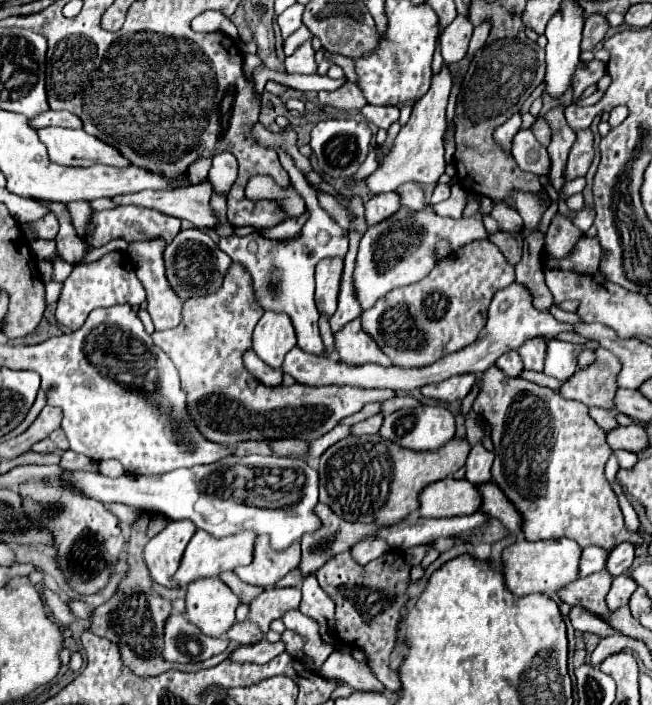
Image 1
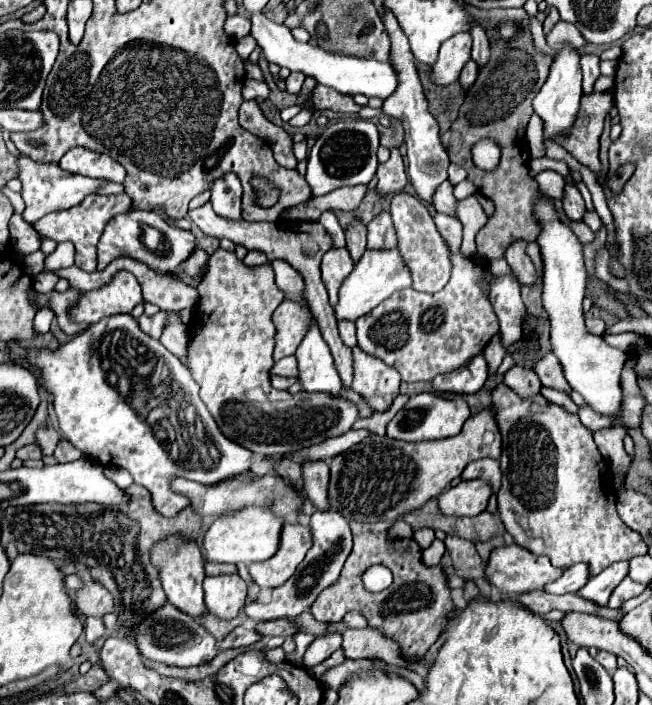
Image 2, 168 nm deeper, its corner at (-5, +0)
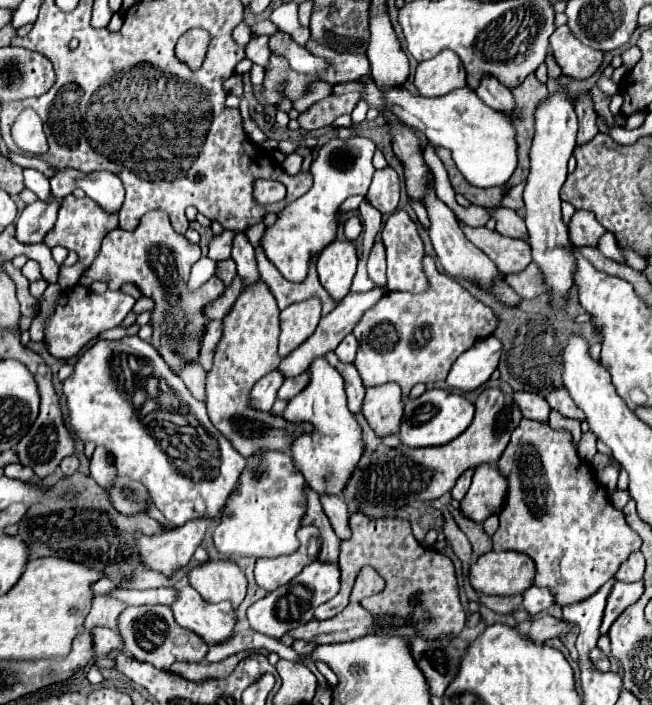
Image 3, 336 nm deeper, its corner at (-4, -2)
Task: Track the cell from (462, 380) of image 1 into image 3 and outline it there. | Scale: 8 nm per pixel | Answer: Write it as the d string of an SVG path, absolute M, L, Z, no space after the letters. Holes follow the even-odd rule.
M495 335L479 339L475 347L465 351L451 367L447 385L459 391L471 391L481 387L497 369L503 345Z

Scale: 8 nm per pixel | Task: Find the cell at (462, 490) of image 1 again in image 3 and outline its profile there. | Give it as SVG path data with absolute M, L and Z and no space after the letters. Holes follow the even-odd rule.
M479 465L473 473L471 489L461 501L465 517L475 523L483 523L489 515L497 515L505 503L507 479L493 465Z

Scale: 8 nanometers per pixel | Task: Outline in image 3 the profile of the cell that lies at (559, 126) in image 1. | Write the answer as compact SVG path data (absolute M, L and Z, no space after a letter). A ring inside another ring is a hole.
M575 211L569 225L569 239L573 247L597 247L605 229L597 223L591 211Z

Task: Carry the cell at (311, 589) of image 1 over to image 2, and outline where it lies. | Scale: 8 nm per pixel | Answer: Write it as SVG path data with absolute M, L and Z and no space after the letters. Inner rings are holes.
M336 631L336 633L326 633L326 635L322 635L322 637L316 637L316 639L308 645L308 649L306 649L304 657L302 657L302 665L304 665L306 669L310 669L310 667L322 663L322 661L328 659L340 645L342 645L342 637L340 637L338 631Z

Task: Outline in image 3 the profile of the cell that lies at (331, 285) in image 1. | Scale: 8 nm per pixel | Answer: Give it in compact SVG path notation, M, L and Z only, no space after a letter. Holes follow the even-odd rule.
M335 239L323 249L317 259L317 275L321 285L333 299L343 299L349 293L357 269L357 247L353 241Z

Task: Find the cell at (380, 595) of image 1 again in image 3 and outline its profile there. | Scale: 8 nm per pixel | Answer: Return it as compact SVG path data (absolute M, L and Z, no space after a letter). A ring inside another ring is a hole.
M363 513L351 515L351 539L341 541L339 569L341 569L341 589L339 593L315 609L317 619L331 619L349 605L349 595L361 567L373 567L387 583L381 595L361 599L361 607L373 615L397 615L407 617L413 625L423 631L423 637L435 639L441 633L461 633L465 627L465 611L457 593L457 577L449 557L435 549L427 549L413 539L411 525L407 519L383 517L367 519Z

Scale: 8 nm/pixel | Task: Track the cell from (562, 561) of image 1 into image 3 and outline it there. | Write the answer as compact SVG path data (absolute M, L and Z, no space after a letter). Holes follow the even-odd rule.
M489 551L469 567L471 587L483 595L519 595L533 585L533 577L535 563L527 555L515 551Z

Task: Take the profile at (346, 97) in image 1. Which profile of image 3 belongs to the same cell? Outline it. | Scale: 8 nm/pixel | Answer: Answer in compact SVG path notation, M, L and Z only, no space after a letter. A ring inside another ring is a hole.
M343 93L343 95L329 95L317 105L313 105L307 113L299 115L299 125L305 131L315 131L321 127L331 125L339 115L351 115L355 105L361 101L359 93Z

